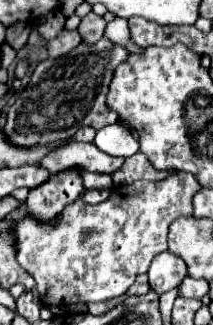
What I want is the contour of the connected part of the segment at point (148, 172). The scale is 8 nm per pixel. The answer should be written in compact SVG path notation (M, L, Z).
M142 152L130 156L130 160L124 160L122 168L112 174L116 186L126 186L136 180L162 180L164 176L168 176L168 174L154 170L150 160L146 160L146 156L142 156Z

